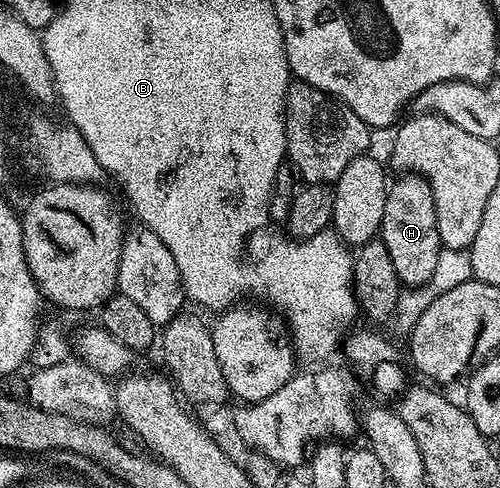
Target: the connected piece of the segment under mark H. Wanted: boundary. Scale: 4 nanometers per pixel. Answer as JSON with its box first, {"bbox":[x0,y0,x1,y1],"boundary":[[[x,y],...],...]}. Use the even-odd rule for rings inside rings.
{"bbox":[380,175,443,287],"boundary":[[[406,175],[403,181],[389,186],[384,199],[384,219],[380,236],[384,247],[388,247],[388,256],[392,259],[392,267],[396,267],[399,282],[406,287],[426,287],[434,277],[438,266],[438,257],[442,254],[443,243],[436,223],[436,199],[432,199],[430,186],[417,175]]]}

